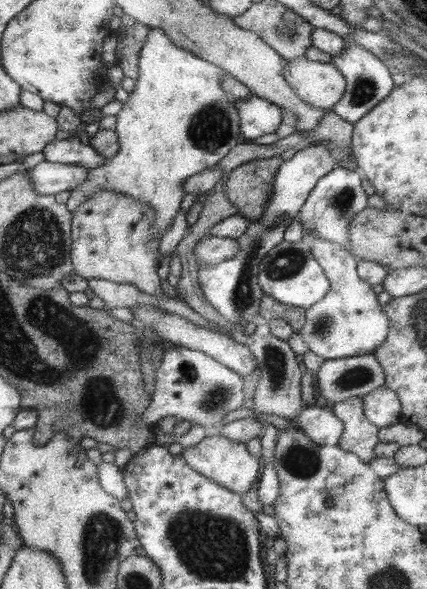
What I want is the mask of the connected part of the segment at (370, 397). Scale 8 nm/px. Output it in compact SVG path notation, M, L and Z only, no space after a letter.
M384 385L364 395L362 400L363 415L376 425L376 428L391 427L401 418L399 398Z

